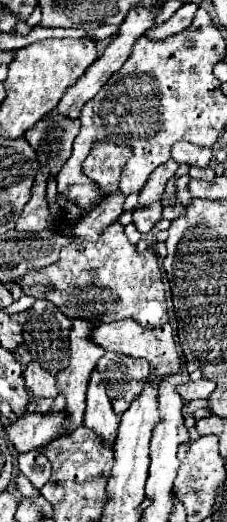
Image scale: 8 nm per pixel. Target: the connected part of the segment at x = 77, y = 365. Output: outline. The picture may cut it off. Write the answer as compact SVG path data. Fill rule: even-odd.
M73 319L73 329L71 329L71 335L69 335L69 339L71 339L71 357L69 357L69 367L65 367L63 371L59 371L59 375L57 375L57 389L59 389L59 393L61 395L65 395L65 411L67 411L67 427L63 429L63 433L59 433L59 435L65 435L65 433L71 433L73 429L77 429L81 423L83 423L83 411L85 411L85 393L87 393L87 379L91 377L91 371L95 371L95 367L97 367L97 361L105 355L105 349L101 349L99 345L95 345L95 343L91 343L91 339L89 339L89 331L93 329L93 323L89 323L89 321L83 321L83 319Z

